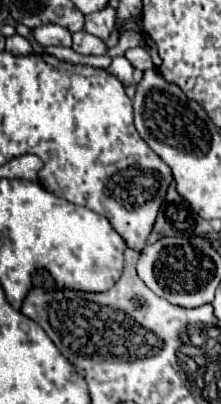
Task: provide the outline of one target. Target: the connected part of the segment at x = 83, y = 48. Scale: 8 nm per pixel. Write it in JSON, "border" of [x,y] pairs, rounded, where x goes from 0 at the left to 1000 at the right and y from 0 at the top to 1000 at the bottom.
{"border":[[[353,77],[326,87],[326,121],[371,136],[471,136],[480,131],[471,101],[389,77]]]}

